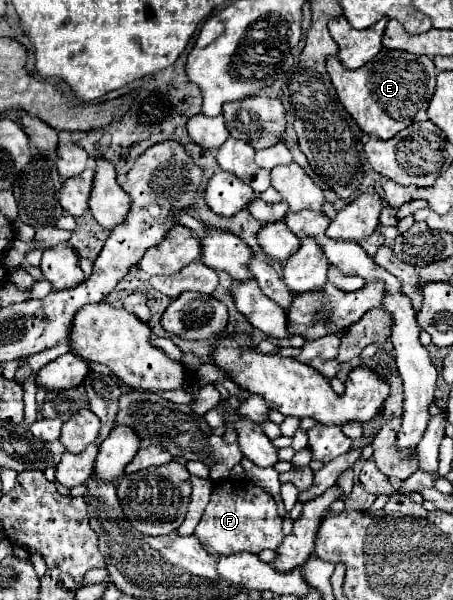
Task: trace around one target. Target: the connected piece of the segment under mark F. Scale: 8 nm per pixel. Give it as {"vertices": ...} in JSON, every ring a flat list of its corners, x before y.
{"vertices":[[228,480,222,484,222,488,218,484,194,534,210,554,224,554,224,556,236,552,258,554,264,548,276,550,284,540,282,516,278,514,274,498,262,488,254,486,250,480]]}

